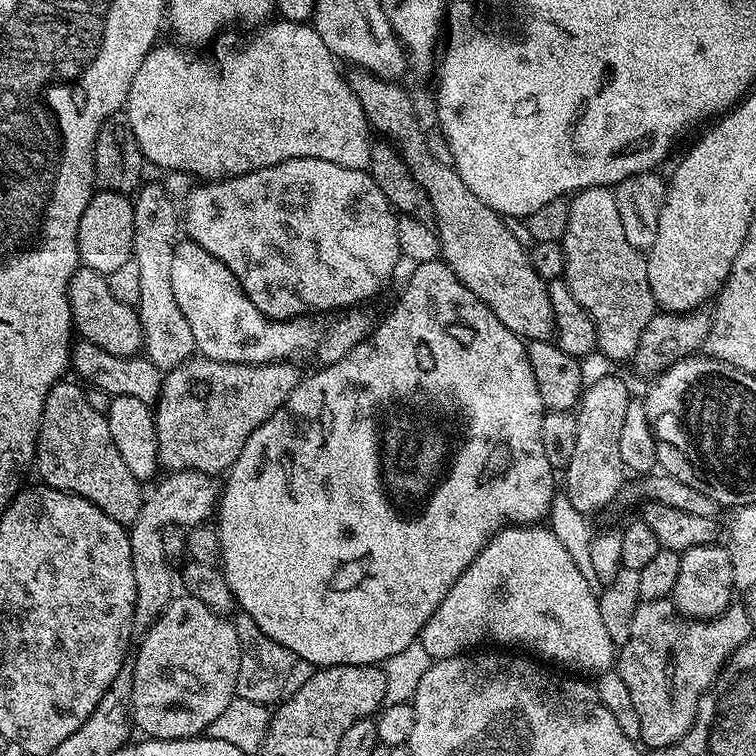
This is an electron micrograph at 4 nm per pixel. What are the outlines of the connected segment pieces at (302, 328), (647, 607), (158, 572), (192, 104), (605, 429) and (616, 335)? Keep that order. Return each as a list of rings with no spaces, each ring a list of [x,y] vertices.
[[[187,238],[181,239],[174,250],[174,263],[170,266],[170,283],[174,289],[174,302],[178,302],[182,315],[194,333],[196,351],[207,360],[231,364],[299,362],[301,365],[317,360],[317,365],[323,366],[346,358],[346,354],[350,354],[350,350],[354,350],[358,342],[366,339],[374,327],[374,320],[366,313],[360,312],[364,310],[348,310],[331,318],[324,314],[309,314],[296,316],[293,320],[270,320],[262,314],[262,310],[258,310],[258,306],[254,306],[254,302],[250,302],[238,278],[225,264],[218,262],[218,258],[214,258],[209,252],[202,250],[202,246]]]
[[[671,599],[640,603],[634,610],[634,622],[630,622],[630,638],[619,645],[614,661],[615,671],[626,682],[638,710],[639,743],[655,750],[681,740],[694,722],[698,702],[716,683],[732,652],[753,636],[742,606],[729,606],[720,616],[693,620],[679,615]]]
[[[180,471],[165,475],[165,479],[158,483],[156,488],[143,499],[140,514],[138,518],[129,527],[130,554],[133,563],[134,586],[135,586],[135,606],[134,618],[131,620],[131,640],[133,645],[138,646],[144,640],[149,632],[150,626],[154,624],[161,616],[162,610],[166,608],[169,602],[174,598],[176,590],[176,580],[174,572],[171,572],[172,566],[170,559],[164,554],[162,549],[161,530],[170,518],[180,517],[180,522],[187,528],[196,527],[207,523],[217,511],[219,505],[219,483],[211,476],[202,475],[201,472]]]
[[[276,18],[265,23],[257,32],[260,33],[244,49],[218,49],[216,60],[203,60],[200,56],[191,56],[190,53],[183,52],[188,51],[183,47],[175,48],[174,45],[163,42],[157,43],[149,50],[142,66],[138,66],[138,74],[134,74],[134,82],[130,82],[130,94],[126,105],[128,125],[145,161],[149,165],[157,164],[160,168],[169,168],[172,172],[189,172],[192,176],[201,176],[199,179],[204,182],[227,180],[229,176],[257,172],[260,168],[269,168],[294,158],[322,158],[322,162],[338,162],[338,166],[367,169],[374,143],[372,125],[368,123],[362,110],[362,102],[354,98],[354,90],[350,90],[347,75],[343,71],[340,73],[341,65],[326,46],[326,42],[322,42],[315,27],[311,23],[295,24],[283,18]]]
[[[608,373],[604,378],[585,387],[574,415],[578,422],[578,438],[574,445],[574,458],[566,469],[568,489],[566,495],[576,512],[593,514],[604,508],[620,492],[626,469],[622,454],[618,454],[618,434],[626,418],[626,406],[630,402],[628,384],[617,373]]]
[[[611,187],[584,188],[571,197],[562,247],[562,279],[578,306],[590,314],[596,327],[598,351],[613,362],[631,361],[642,339],[642,330],[646,330],[650,318],[656,315],[658,305],[650,290],[645,253],[630,246],[626,239],[616,194]]]

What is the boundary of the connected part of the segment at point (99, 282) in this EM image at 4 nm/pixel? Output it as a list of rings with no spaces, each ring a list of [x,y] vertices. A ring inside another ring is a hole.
[[[83,266],[77,268],[68,283],[68,301],[73,329],[83,339],[101,347],[108,354],[118,356],[135,356],[143,349],[144,331],[140,325],[140,315],[133,305],[118,302],[118,298],[110,294],[108,277],[101,272]]]

